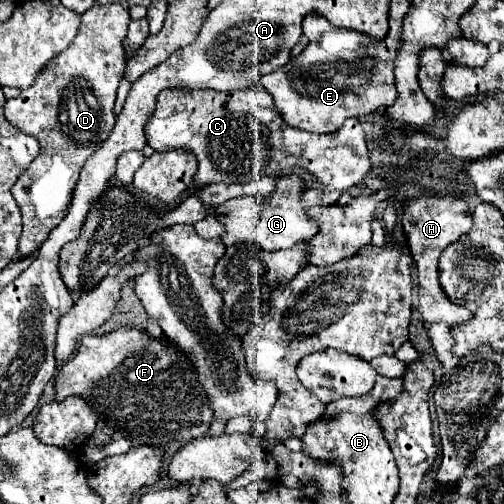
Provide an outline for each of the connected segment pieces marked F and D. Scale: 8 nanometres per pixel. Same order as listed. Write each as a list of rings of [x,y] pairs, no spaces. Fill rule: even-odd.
[[[120,326],[104,336],[84,336],[76,356],[62,366],[56,380],[56,400],[62,402],[68,396],[84,396],[88,406],[100,416],[108,428],[114,430],[116,438],[126,438],[132,444],[146,444],[162,448],[166,458],[178,450],[178,446],[202,438],[208,432],[214,412],[206,398],[202,384],[198,382],[198,372],[190,358],[182,354],[170,338],[154,338],[144,330],[132,326]]]
[[[116,2],[106,6],[94,4],[90,10],[82,14],[82,24],[72,44],[62,54],[54,56],[50,64],[46,64],[46,68],[38,74],[36,82],[30,88],[22,90],[18,98],[8,100],[4,106],[6,120],[18,130],[38,138],[40,142],[40,154],[30,162],[30,166],[12,186],[12,196],[22,212],[22,236],[18,238],[18,254],[14,256],[14,260],[24,260],[28,256],[34,256],[40,244],[48,238],[50,230],[64,220],[72,202],[72,192],[76,188],[80,168],[102,146],[102,142],[108,138],[110,130],[114,128],[116,88],[126,70],[124,38],[128,32],[128,24],[130,24],[130,14],[124,6]]]

